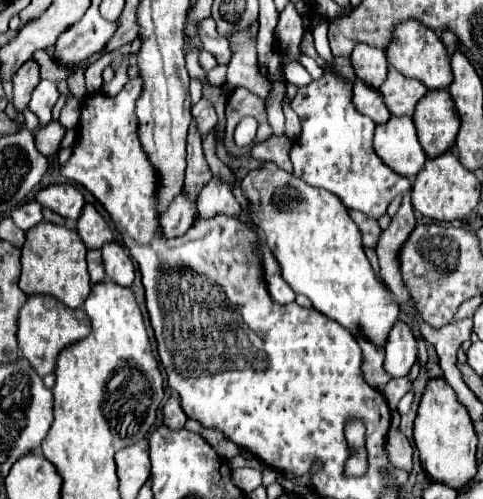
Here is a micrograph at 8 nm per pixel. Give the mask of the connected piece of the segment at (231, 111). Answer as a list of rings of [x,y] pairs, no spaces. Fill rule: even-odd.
[[[237,87],[233,89],[233,93],[229,95],[227,99],[227,133],[225,133],[225,149],[229,155],[233,157],[239,157],[241,155],[241,149],[237,149],[235,141],[233,141],[233,131],[237,127],[237,123],[243,119],[243,117],[255,117],[261,127],[257,129],[257,137],[255,137],[255,143],[261,143],[265,139],[269,139],[273,133],[271,133],[271,127],[267,123],[267,115],[265,115],[265,103],[263,99],[251,95],[251,91],[247,91],[245,87]]]

